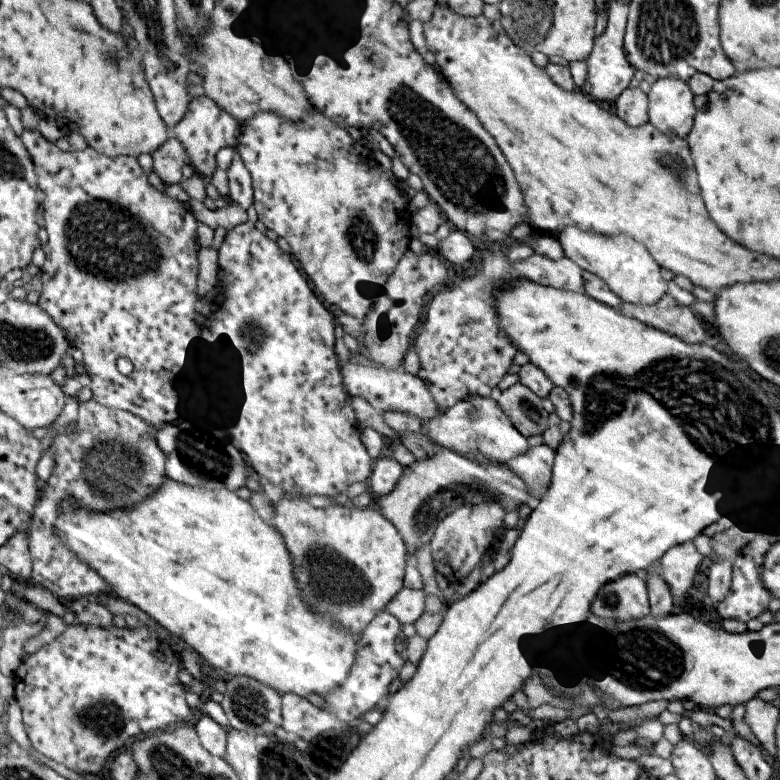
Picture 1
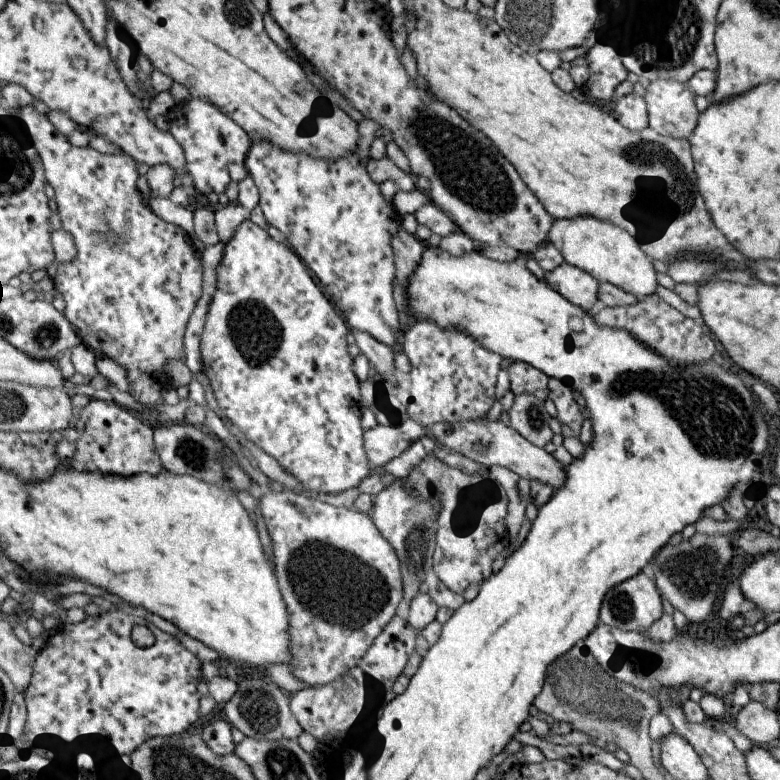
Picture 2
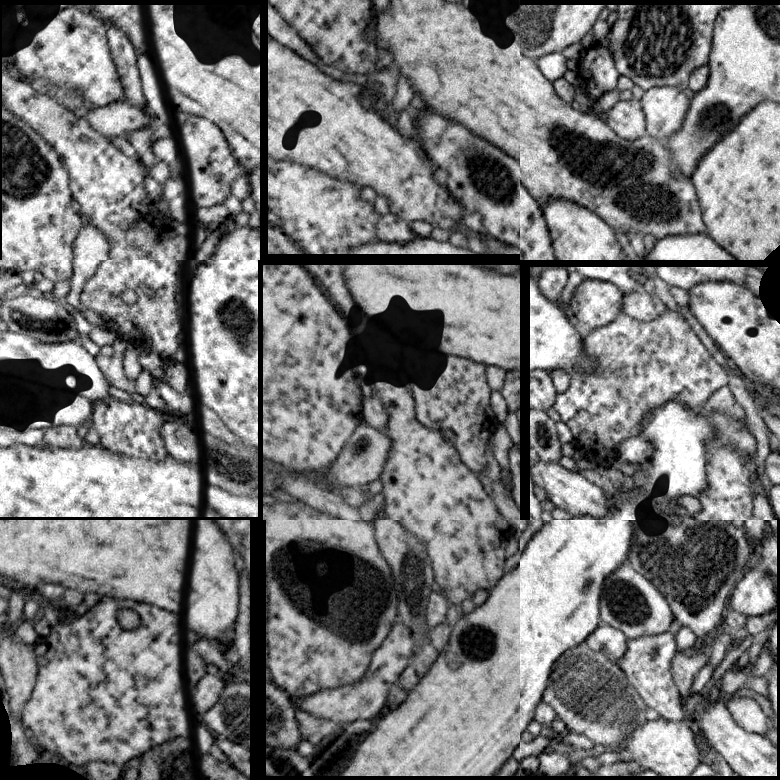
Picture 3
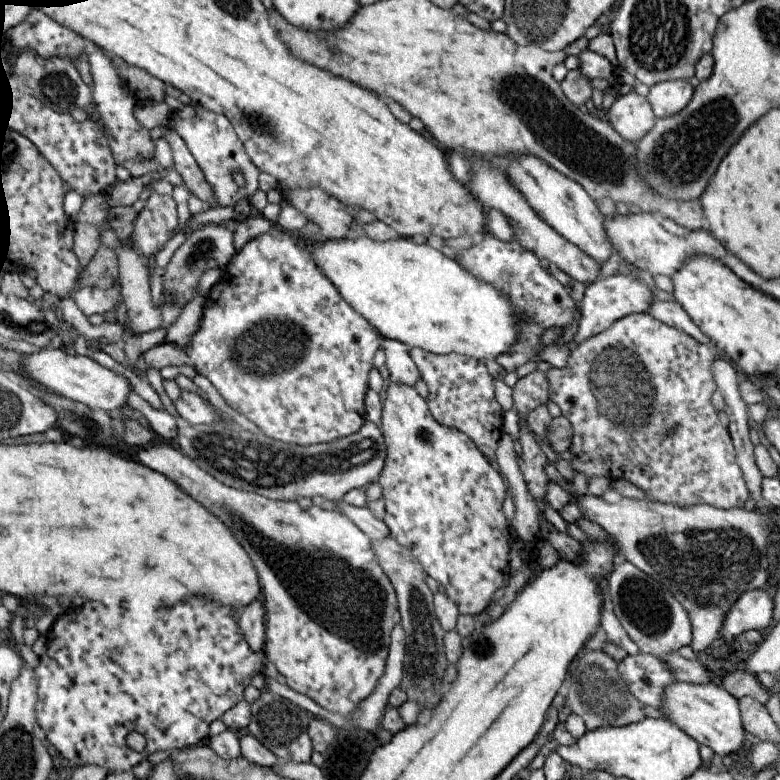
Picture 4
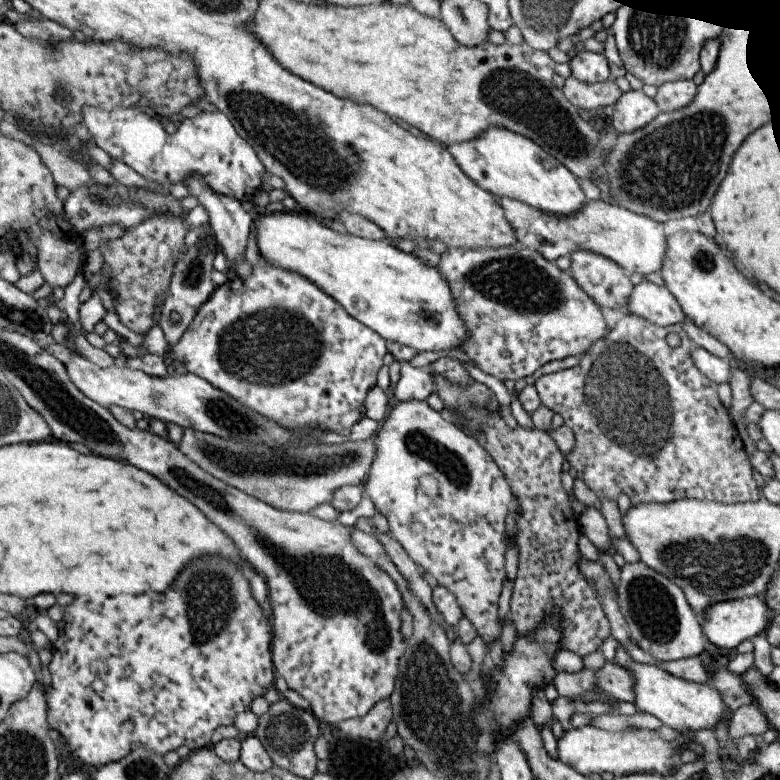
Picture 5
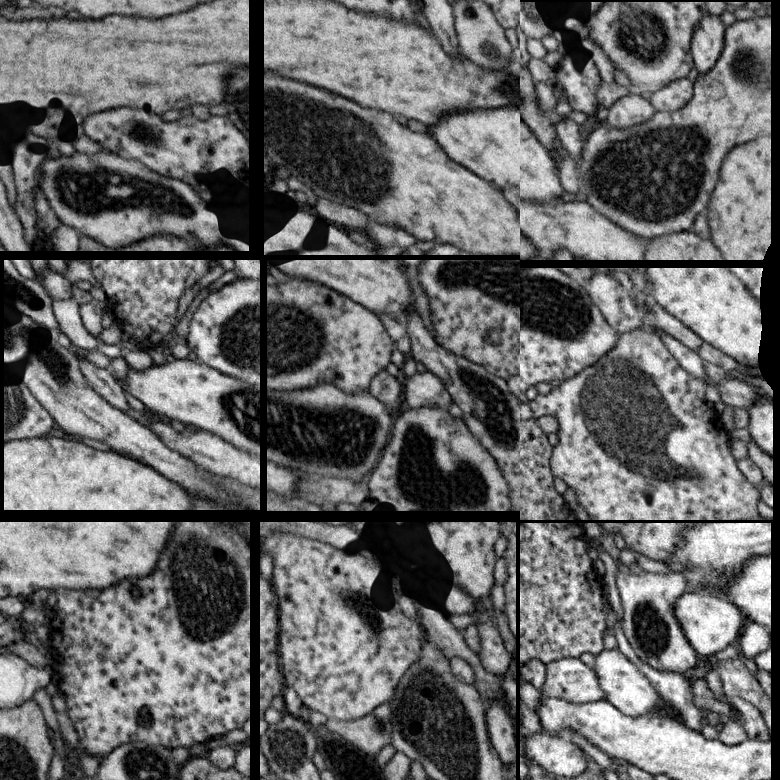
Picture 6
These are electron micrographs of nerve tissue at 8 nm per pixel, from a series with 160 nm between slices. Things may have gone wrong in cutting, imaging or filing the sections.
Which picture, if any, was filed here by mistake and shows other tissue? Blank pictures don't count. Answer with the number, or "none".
none

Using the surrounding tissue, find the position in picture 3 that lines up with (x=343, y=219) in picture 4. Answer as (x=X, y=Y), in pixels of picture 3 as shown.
(x=339, y=214)

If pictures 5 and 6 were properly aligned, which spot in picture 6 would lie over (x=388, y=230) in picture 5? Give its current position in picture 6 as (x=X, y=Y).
(x=391, y=224)

